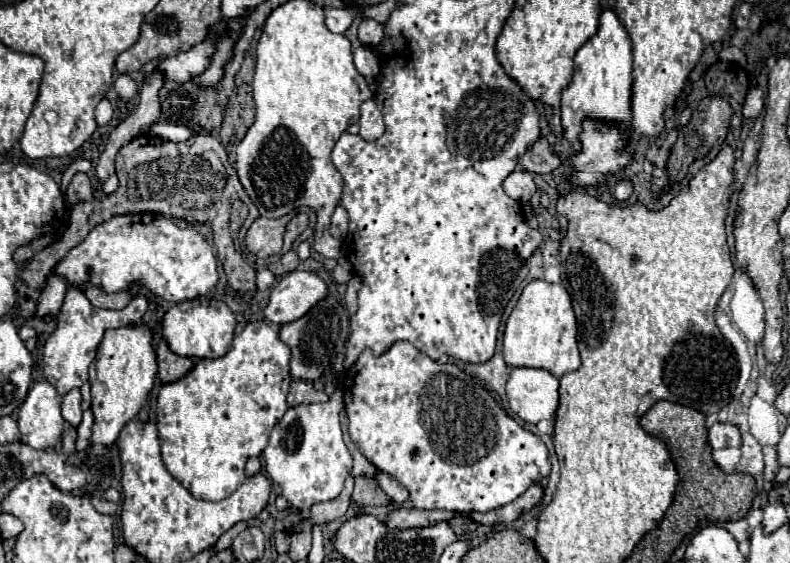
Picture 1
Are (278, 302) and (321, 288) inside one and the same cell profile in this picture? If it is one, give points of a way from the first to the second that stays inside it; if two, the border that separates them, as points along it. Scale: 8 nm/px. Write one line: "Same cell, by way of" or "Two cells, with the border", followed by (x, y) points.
Same cell, by way of (277, 299), (297, 294)

